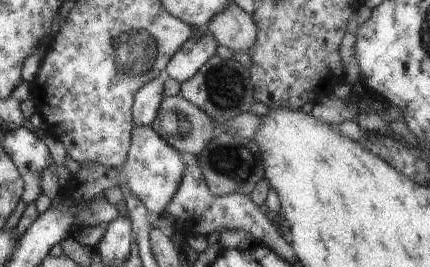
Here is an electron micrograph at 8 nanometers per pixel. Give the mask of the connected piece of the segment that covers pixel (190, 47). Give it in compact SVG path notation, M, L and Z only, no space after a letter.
M204 31L198 40L188 39L180 45L180 48L170 57L165 73L171 79L181 83L184 79L192 76L198 67L208 60L209 56L215 54L217 42L213 36Z

